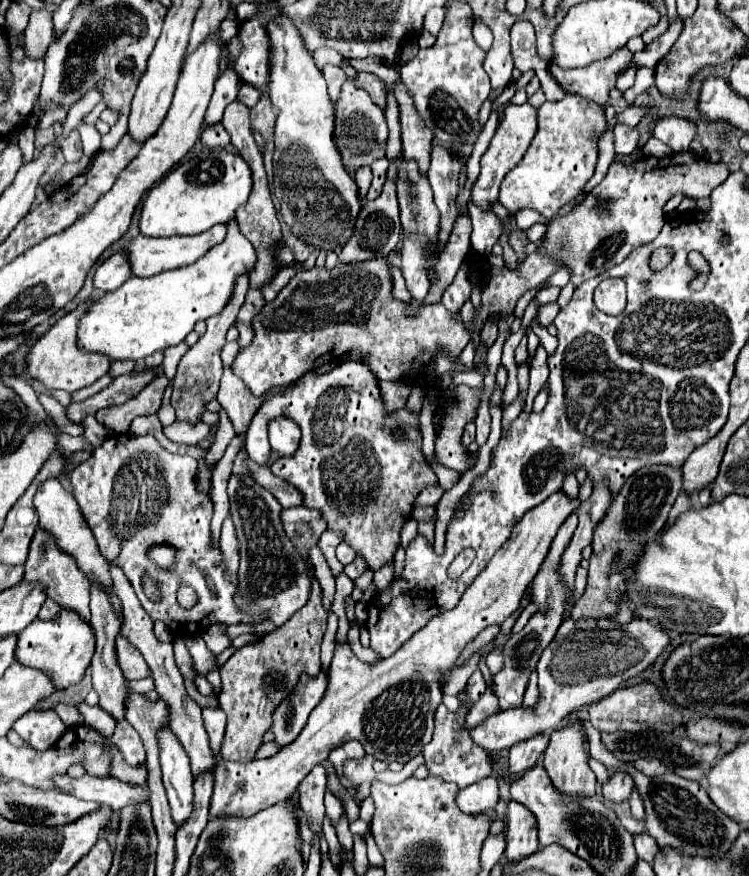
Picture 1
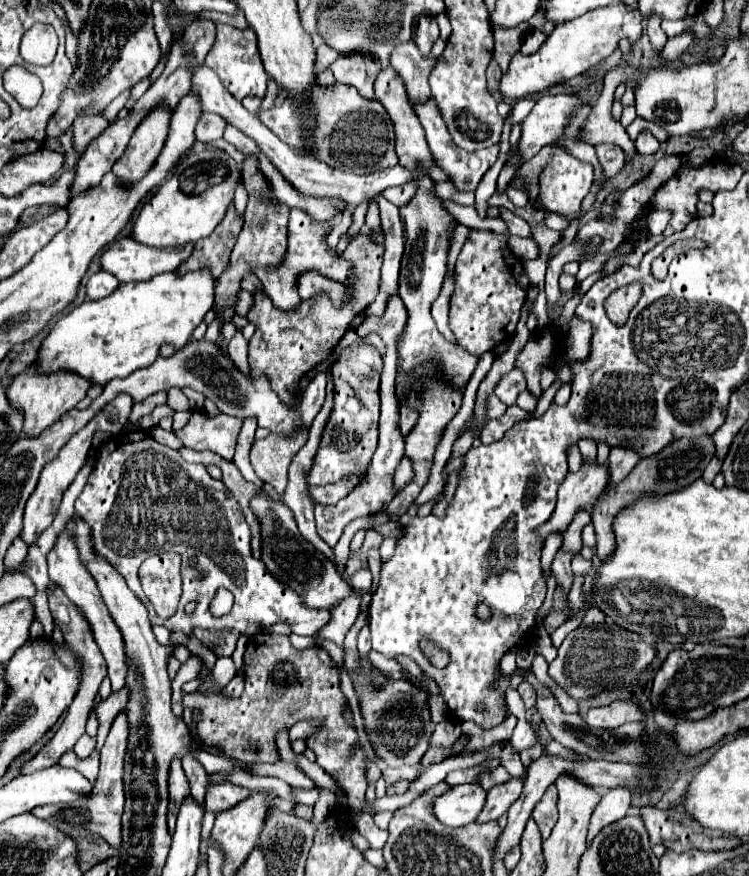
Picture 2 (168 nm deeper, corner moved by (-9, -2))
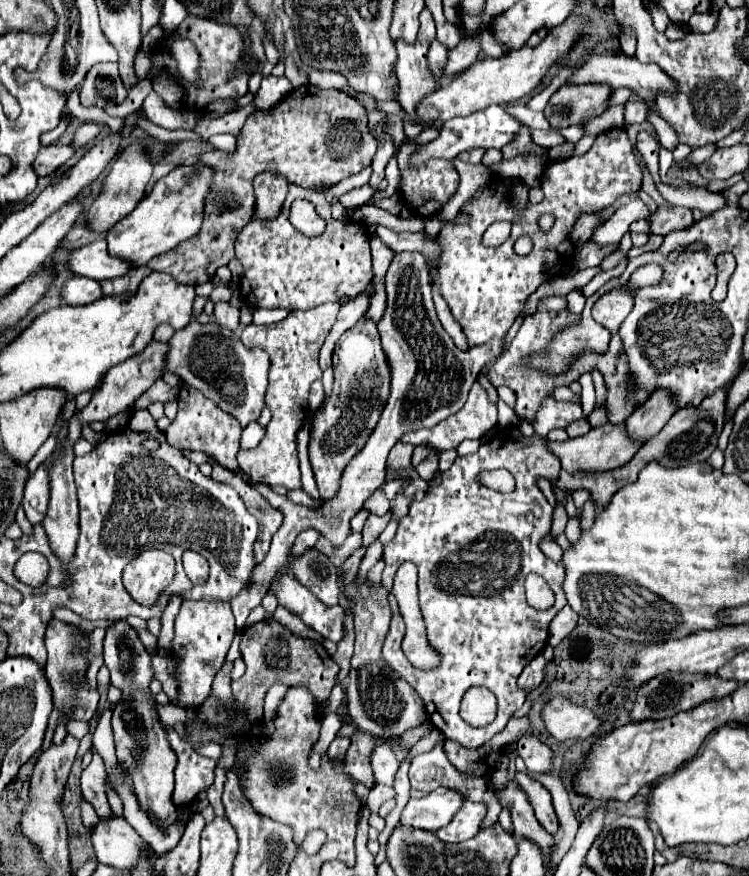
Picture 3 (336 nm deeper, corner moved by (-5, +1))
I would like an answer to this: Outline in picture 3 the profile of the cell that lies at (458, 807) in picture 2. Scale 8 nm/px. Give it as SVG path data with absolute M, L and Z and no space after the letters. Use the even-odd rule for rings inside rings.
M439 787L421 799L409 799L403 809L401 823L407 827L419 827L437 831L451 823L453 815L463 807L465 797L449 787Z

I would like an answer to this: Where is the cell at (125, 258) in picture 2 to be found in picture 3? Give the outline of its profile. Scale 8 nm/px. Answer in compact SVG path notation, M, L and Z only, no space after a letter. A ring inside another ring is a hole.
M105 239L79 247L69 257L69 269L77 275L91 277L91 279L113 279L117 275L127 275L133 267L121 263L121 259L113 259L107 251Z

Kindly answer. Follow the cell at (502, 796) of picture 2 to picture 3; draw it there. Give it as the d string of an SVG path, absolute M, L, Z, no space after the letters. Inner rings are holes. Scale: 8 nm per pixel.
M465 801L465 805L453 817L453 821L447 827L441 827L437 831L437 837L445 843L461 843L461 841L473 837L481 829L481 823L483 823L485 815L487 815L487 805L485 803Z

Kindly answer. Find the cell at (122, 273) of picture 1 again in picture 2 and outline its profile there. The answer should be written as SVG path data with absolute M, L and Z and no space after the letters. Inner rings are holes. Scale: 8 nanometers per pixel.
M97 272L97 274L93 274L89 278L89 282L85 286L85 292L87 292L89 300L101 300L101 298L109 296L117 286L119 286L119 282L113 280L113 278L109 278L109 274Z

